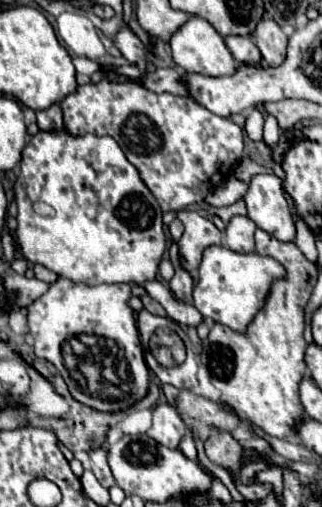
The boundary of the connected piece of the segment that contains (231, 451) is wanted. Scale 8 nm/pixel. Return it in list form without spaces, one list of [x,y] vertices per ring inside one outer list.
[[[215,432],[205,440],[207,458],[213,464],[231,470],[235,476],[241,466],[241,452],[243,452],[243,446],[229,432]]]

